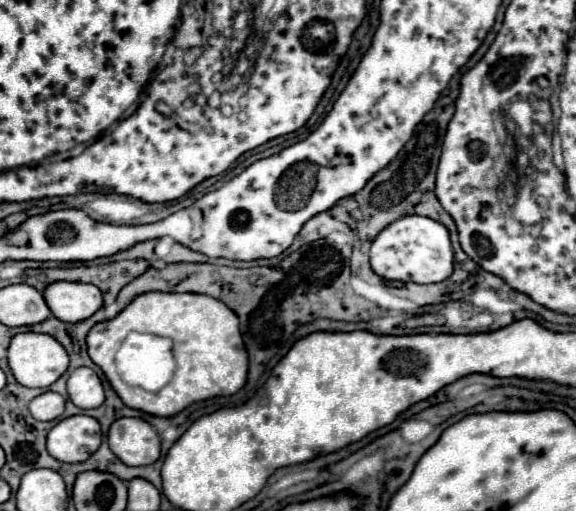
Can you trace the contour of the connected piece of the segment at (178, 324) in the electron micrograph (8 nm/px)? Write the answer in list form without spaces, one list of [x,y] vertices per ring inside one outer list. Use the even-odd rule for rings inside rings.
[[[142,294],[130,302],[114,320],[96,324],[88,338],[88,354],[102,368],[106,380],[120,396],[120,400],[140,412],[172,418],[194,402],[202,402],[216,396],[232,396],[246,384],[248,376],[248,358],[242,334],[238,328],[238,316],[216,298],[204,294]],[[128,332],[150,332],[156,336],[166,336],[174,342],[174,358],[178,368],[168,386],[160,392],[146,392],[142,388],[128,386],[122,382],[114,356],[128,336]]]

